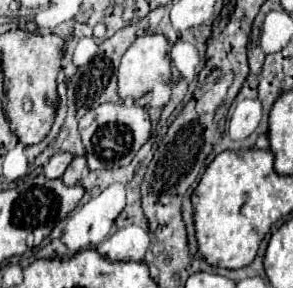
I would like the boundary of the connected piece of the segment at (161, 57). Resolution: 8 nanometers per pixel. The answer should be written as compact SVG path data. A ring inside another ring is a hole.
M146 34L146 36L140 36L128 48L128 52L122 58L120 70L118 70L118 90L120 90L120 96L124 100L126 98L138 100L146 92L150 92L156 84L170 80L170 72L172 72L170 48L172 48L172 44L168 42L168 38L164 34Z

